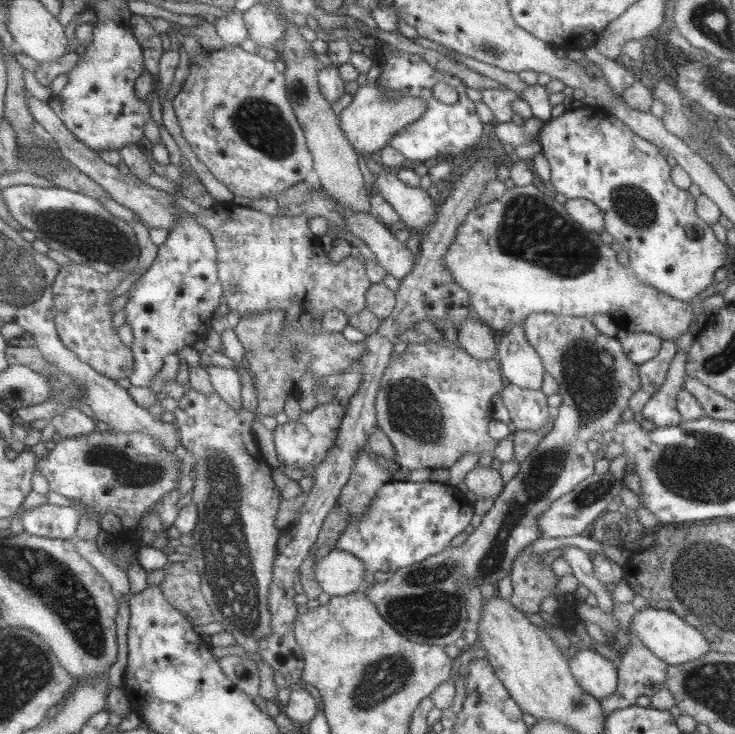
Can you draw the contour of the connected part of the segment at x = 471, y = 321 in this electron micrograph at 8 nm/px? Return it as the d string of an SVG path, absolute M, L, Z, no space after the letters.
M474 315L465 317L457 327L457 342L461 349L479 361L496 358L495 333Z

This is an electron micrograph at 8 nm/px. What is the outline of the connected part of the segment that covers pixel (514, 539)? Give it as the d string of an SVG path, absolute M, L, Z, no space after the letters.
M532 313L522 326L527 343L541 358L546 374L553 377L559 387L561 404L554 409L553 426L521 463L519 471L504 484L502 491L494 497L491 508L482 516L480 524L467 535L460 546L453 547L449 544L441 552L421 562L389 573L383 583L374 581L371 587L361 588L367 600L378 609L378 613L409 642L444 647L462 637L461 632L468 628L469 620L465 598L455 586L458 582L457 576L464 576L464 580L474 586L481 586L485 582L496 585L498 580L509 576L515 557L542 534L537 519L554 500L573 490L577 483L594 473L594 458L587 450L587 440L593 439L601 432L612 432L620 421L621 412L628 406L629 398L639 389L638 366L623 354L621 344L614 337L609 338L599 333L588 317Z

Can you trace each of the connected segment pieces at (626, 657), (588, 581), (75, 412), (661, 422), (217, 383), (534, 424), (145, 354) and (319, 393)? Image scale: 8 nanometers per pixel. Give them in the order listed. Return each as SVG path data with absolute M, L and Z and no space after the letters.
M627 630L627 633L628 643L625 650L620 652L616 666L618 681L615 690L613 694L607 695L607 698L600 701L605 716L612 713L613 710L633 705L638 696L650 697L660 688L663 688L666 681L668 664L658 659L650 650L647 650L647 647L633 631Z
M576 546L562 547L561 558L567 562L571 573L579 585L585 586L588 592L595 596L597 607L605 613L613 610L614 602L611 601L609 593L603 588L600 580L595 578L592 571L592 560L589 559L587 551Z
M76 407L54 416L49 422L55 426L55 430L62 438L89 436L98 430L97 419L87 416Z
M678 350L669 364L666 380L640 410L643 418L655 424L657 428L675 426L682 422L676 409L676 395L680 381L686 376L685 361L687 354Z
M217 366L207 368L211 376L215 391L221 398L235 410L244 408L242 398L242 378L237 369L220 368Z
M505 384L500 397L510 418L511 429L535 432L547 424L552 409L541 390L521 389L513 384Z
M182 207L176 225L159 244L159 254L149 270L129 289L124 306L126 323L134 334L132 350L136 369L130 383L151 388L161 374L167 357L194 344L204 345L211 320L221 302L224 288L219 278L219 251L214 236L193 213Z
M267 311L263 315L251 315L240 319L235 327L235 333L246 351L247 366L255 374L258 414L261 416L277 416L285 410L286 400L298 398L299 382L308 368L314 372L312 389L316 404L329 404L331 400L335 400L335 391L327 389L323 380L327 376L351 370L351 366L355 366L355 362L365 353L363 341L349 342L341 332L321 330L315 334L312 329L302 332L300 326L296 326L288 335L280 335L286 318L286 311Z

